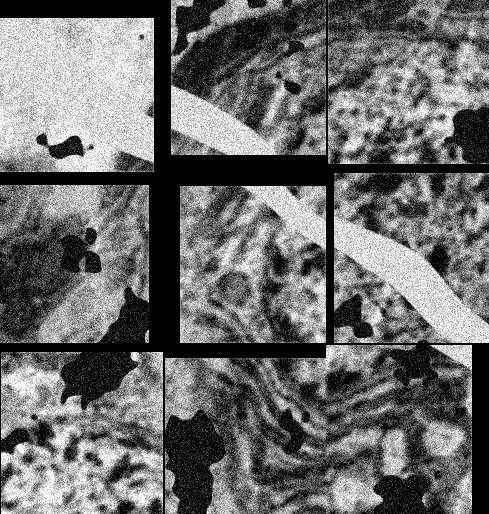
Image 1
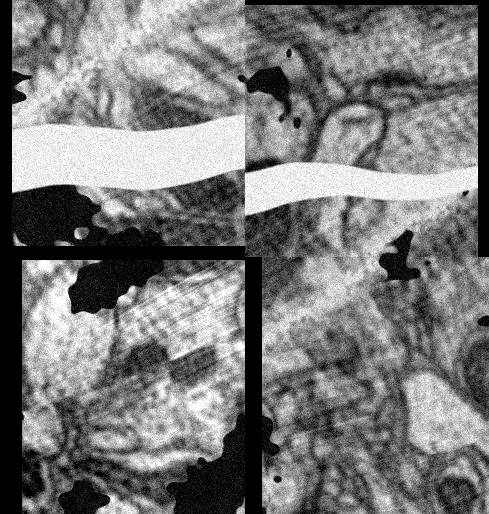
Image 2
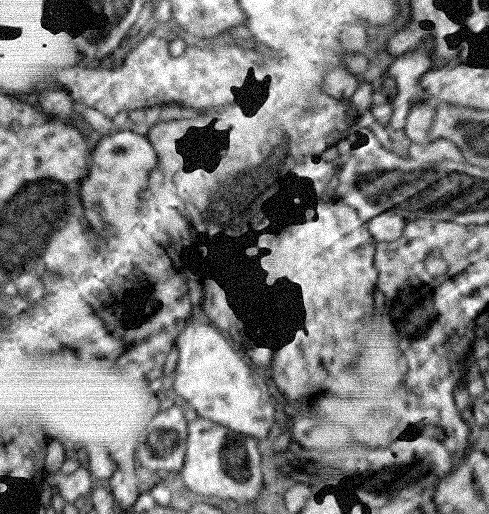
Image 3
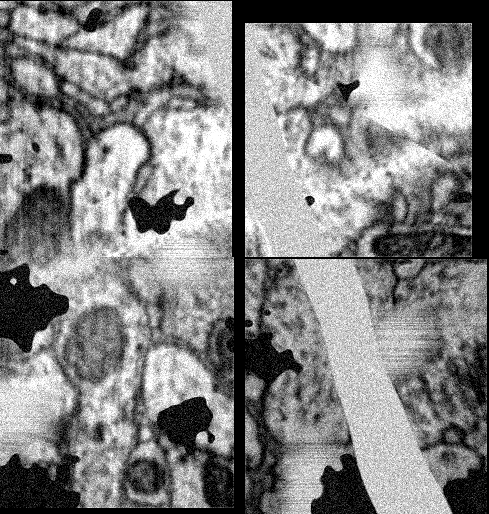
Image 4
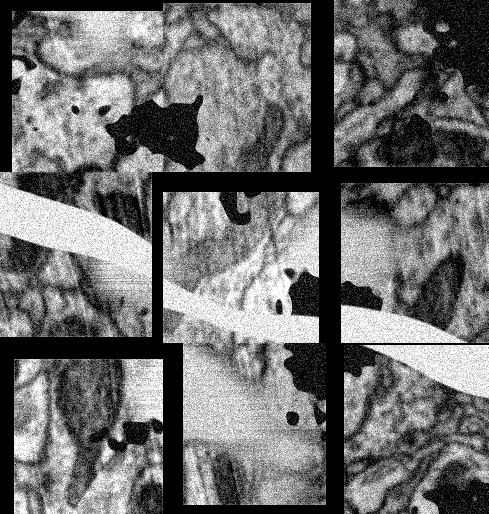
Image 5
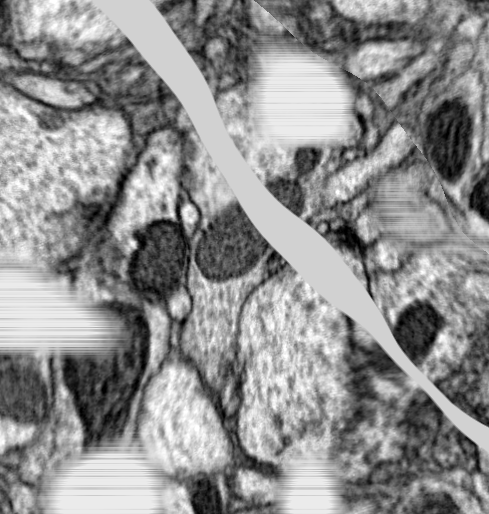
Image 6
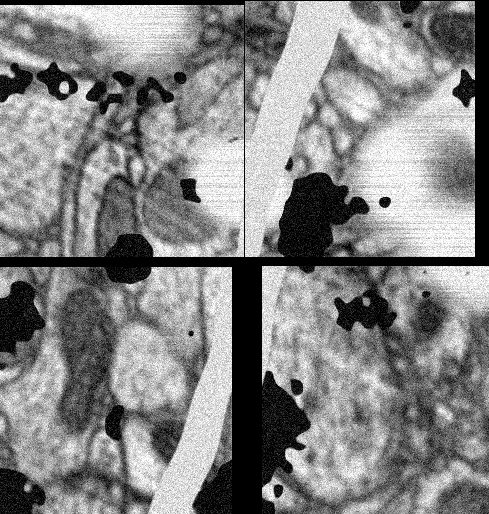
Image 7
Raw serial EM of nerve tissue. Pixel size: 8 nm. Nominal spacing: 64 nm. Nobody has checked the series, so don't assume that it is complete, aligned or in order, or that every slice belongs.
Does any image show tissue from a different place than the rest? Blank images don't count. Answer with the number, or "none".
1

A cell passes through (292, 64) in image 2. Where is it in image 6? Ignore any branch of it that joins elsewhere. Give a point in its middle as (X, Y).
(65, 94)

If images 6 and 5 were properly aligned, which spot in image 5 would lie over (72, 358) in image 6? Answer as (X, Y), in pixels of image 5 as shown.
(65, 389)

